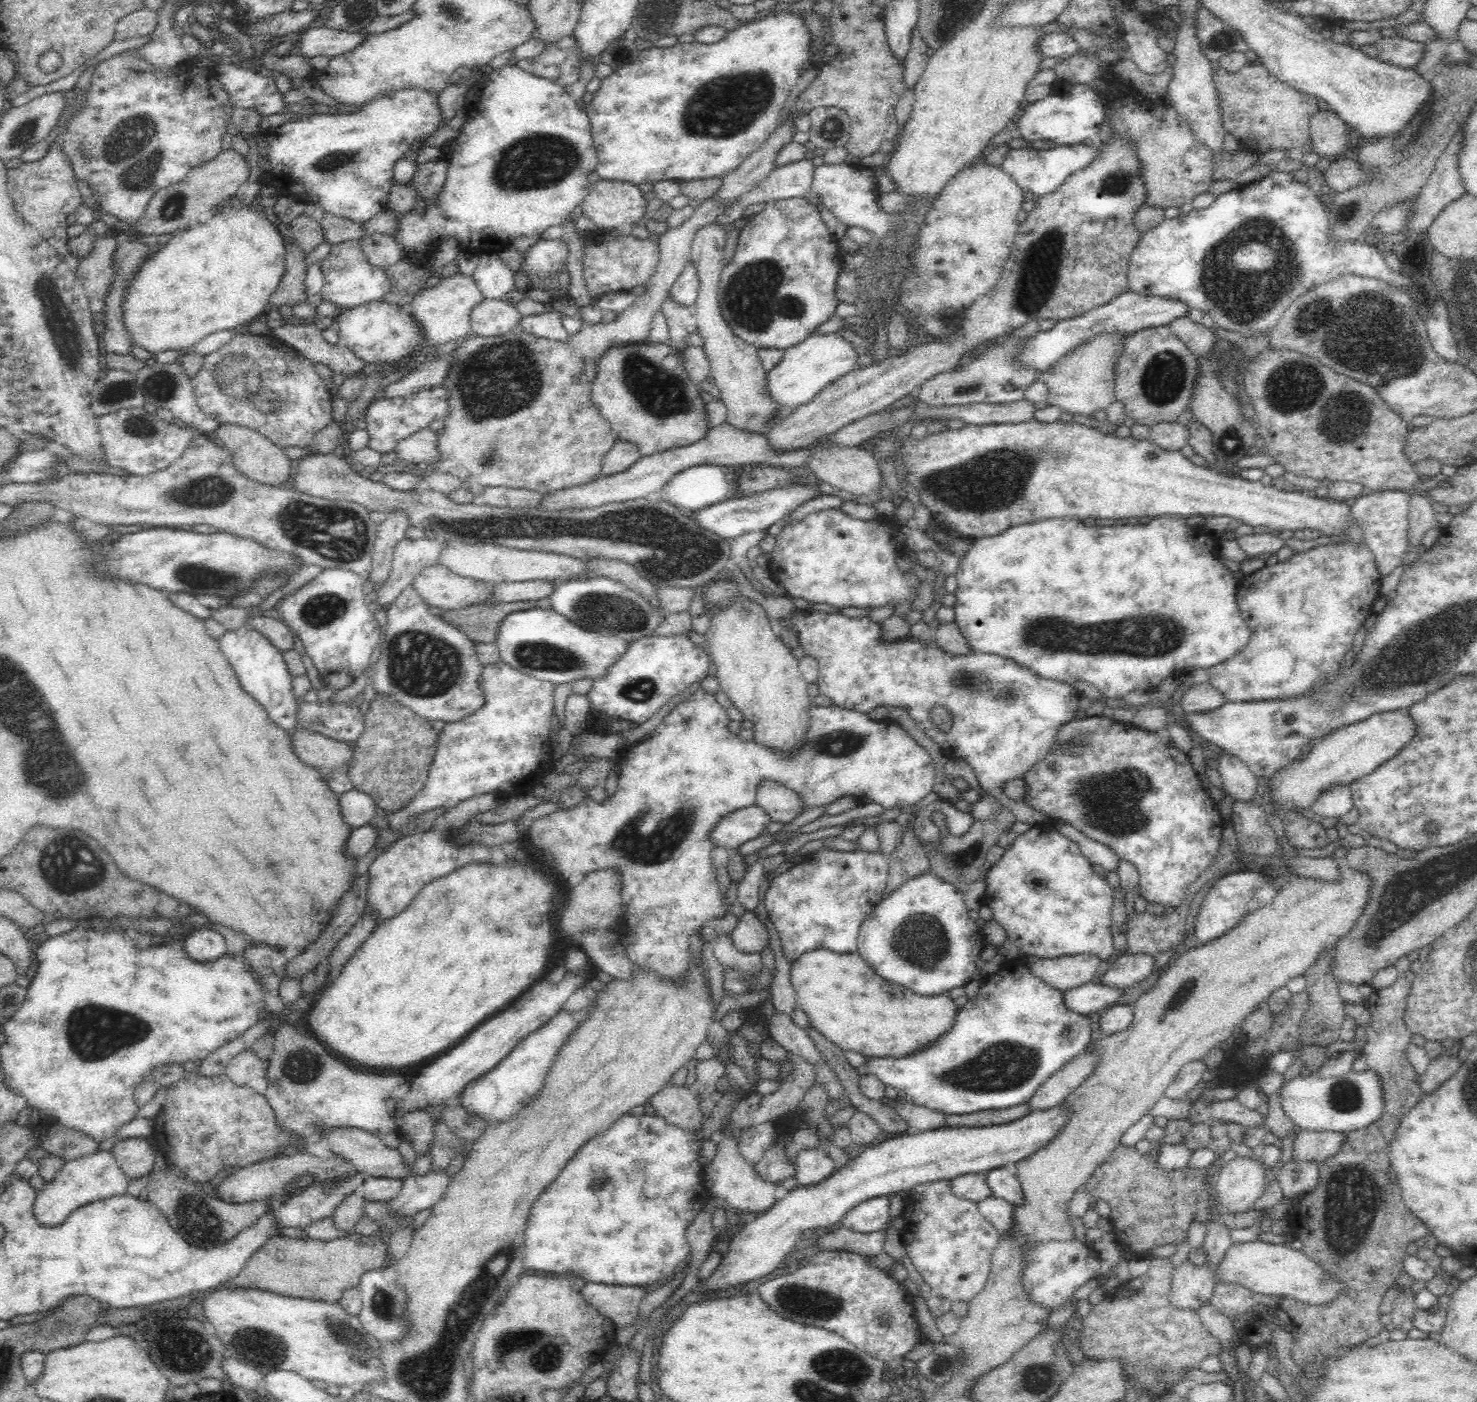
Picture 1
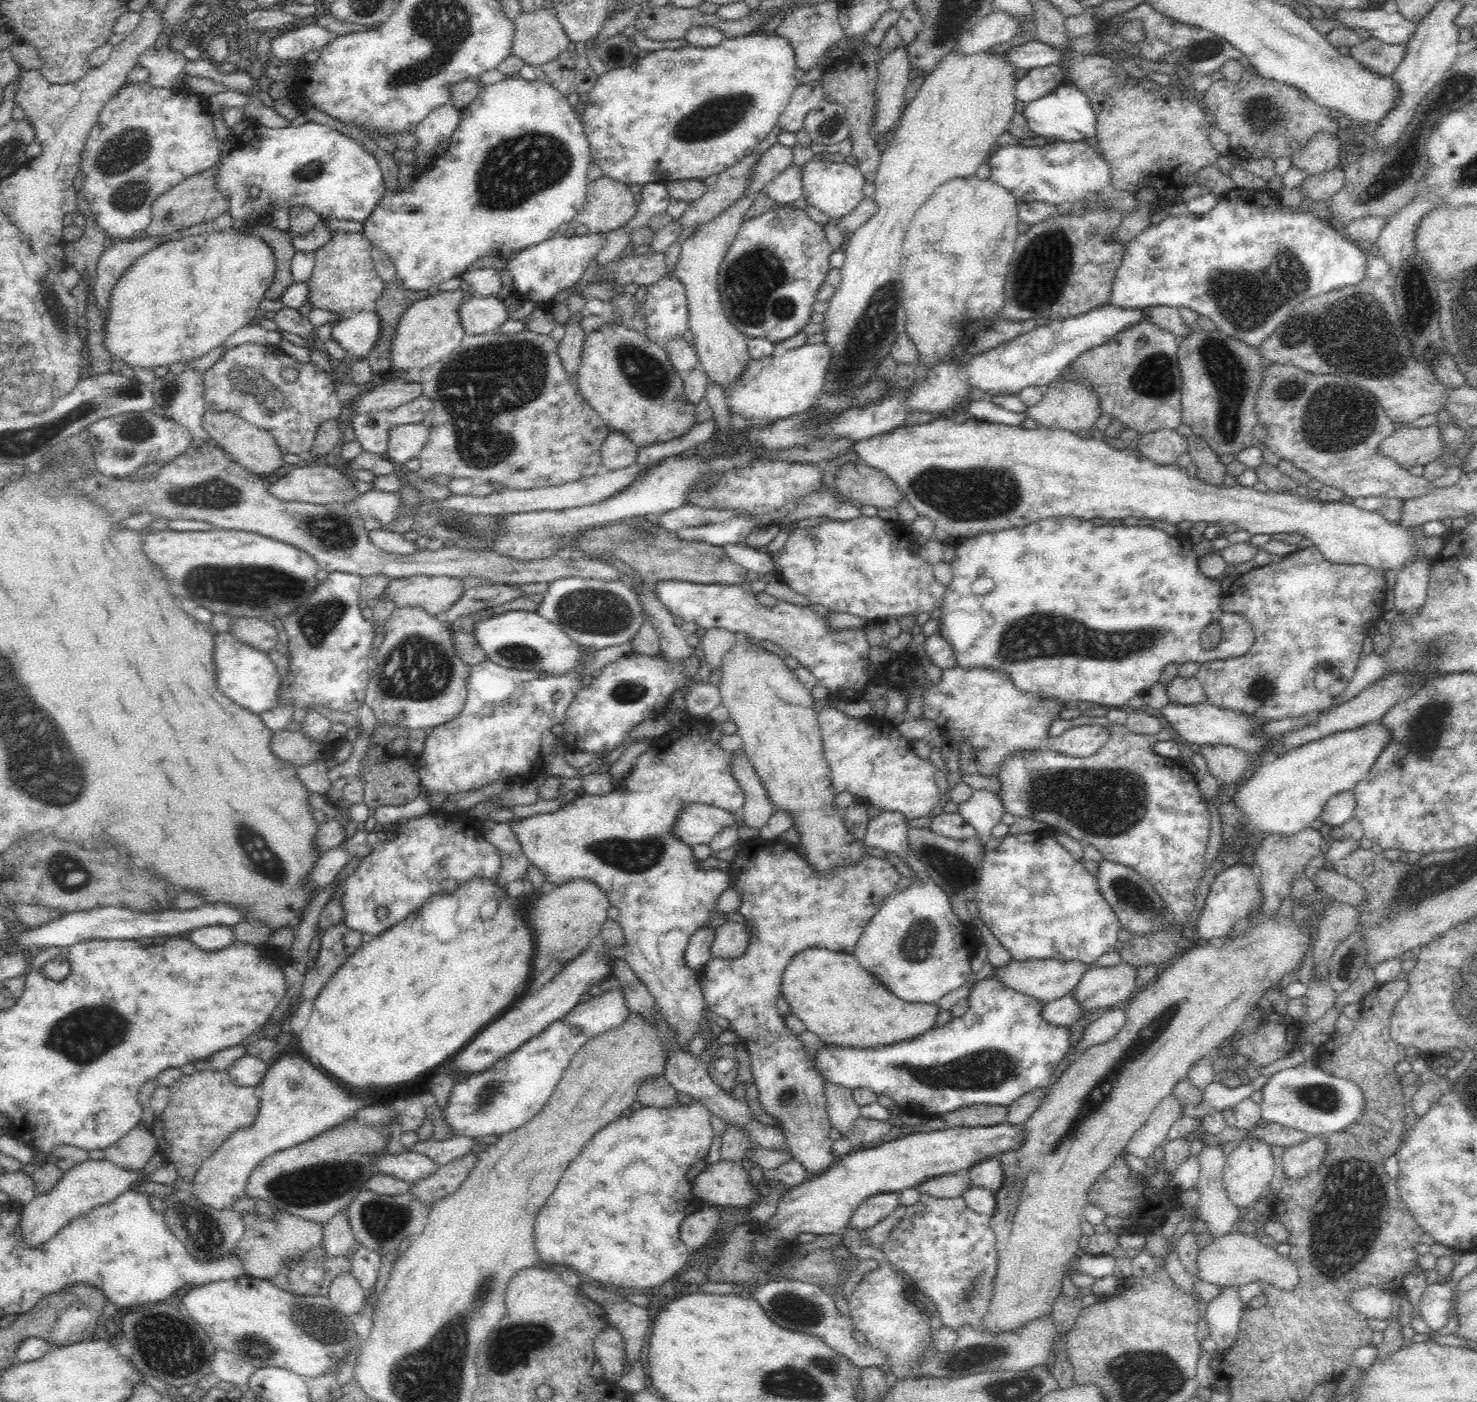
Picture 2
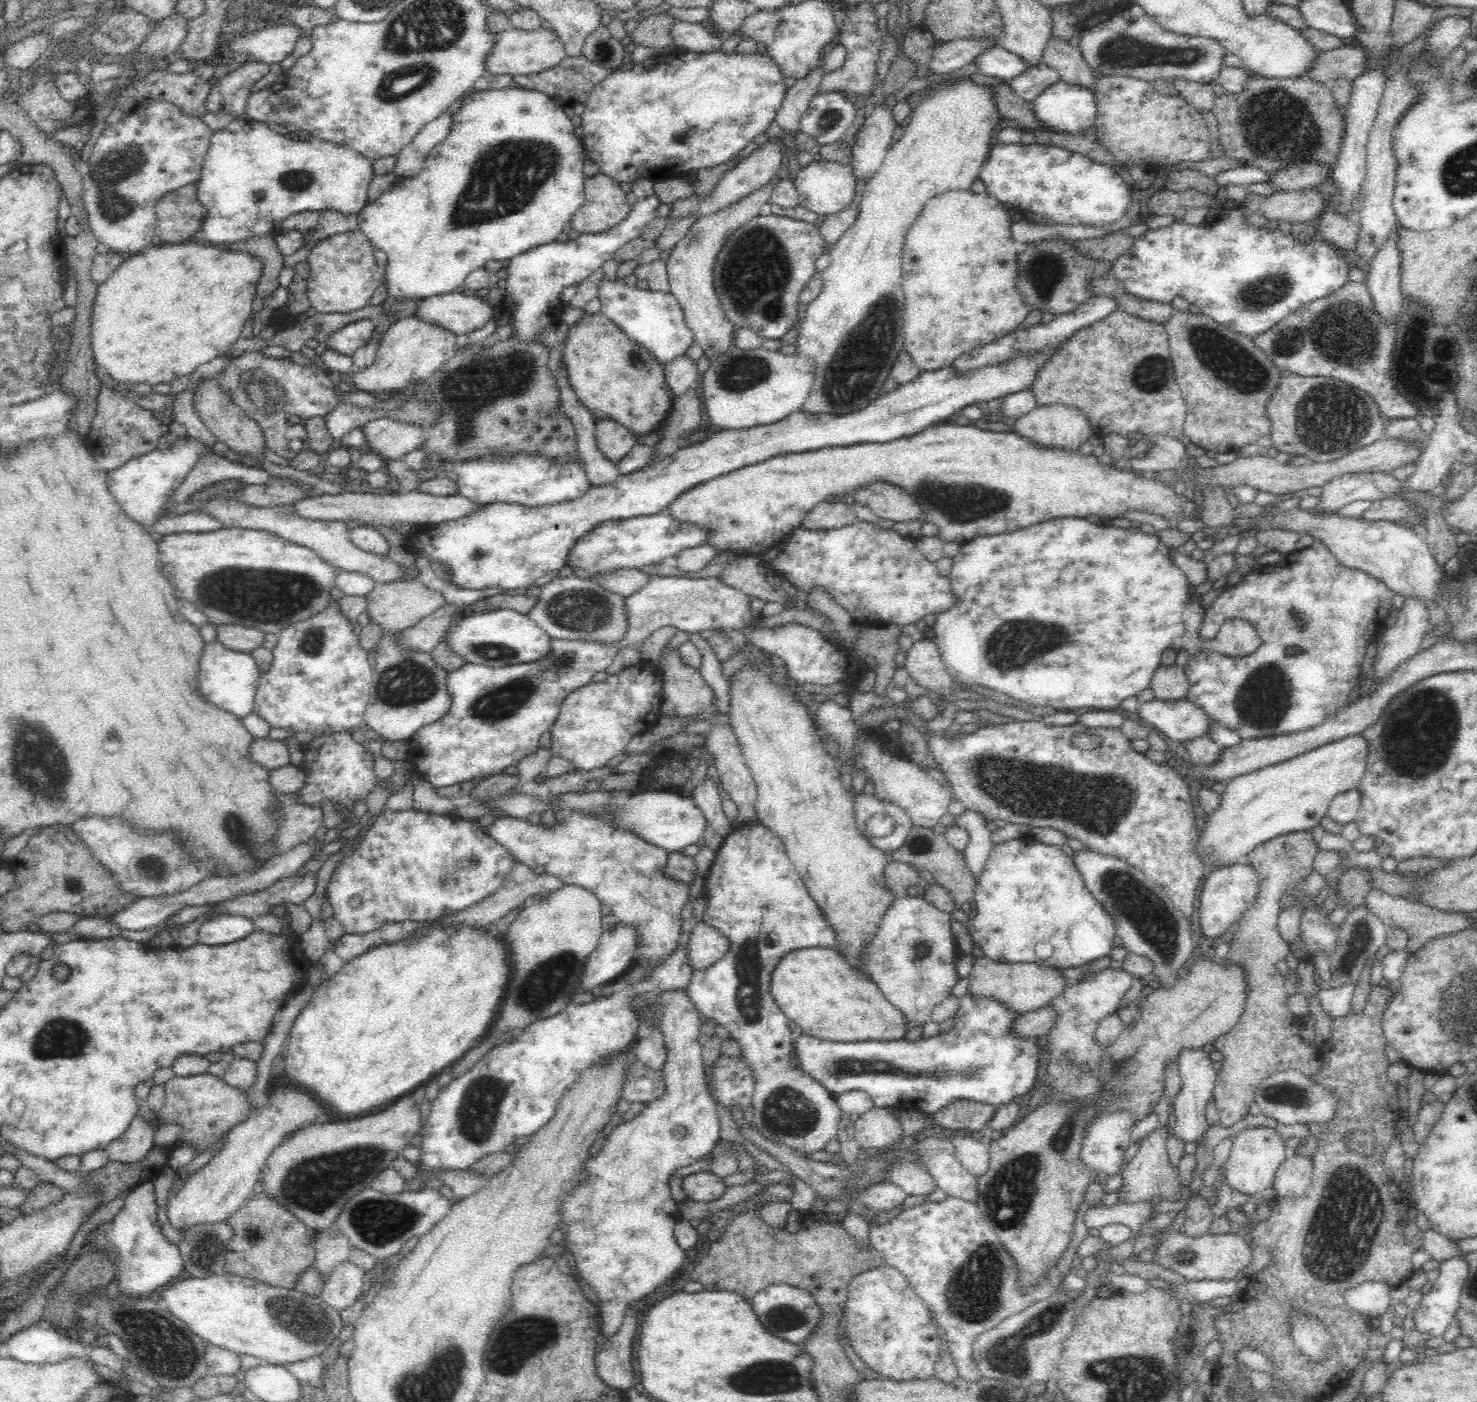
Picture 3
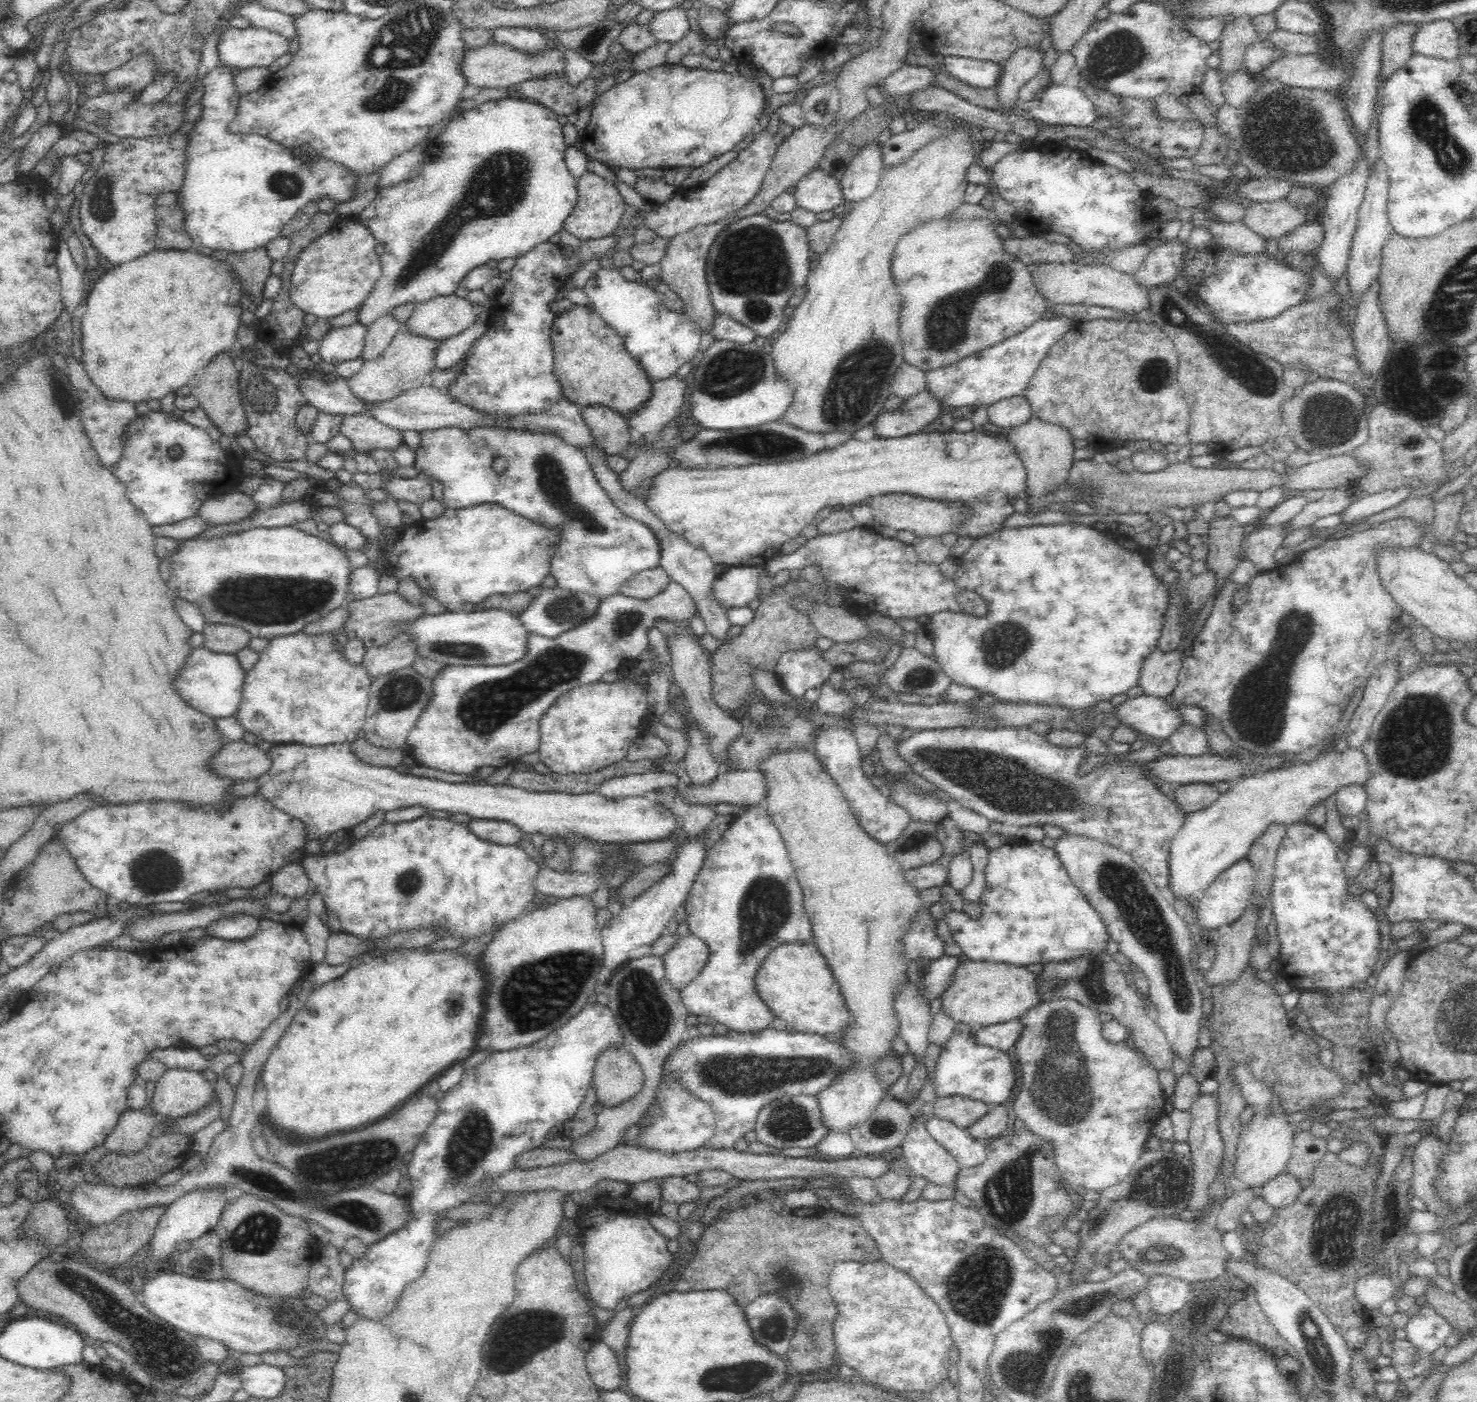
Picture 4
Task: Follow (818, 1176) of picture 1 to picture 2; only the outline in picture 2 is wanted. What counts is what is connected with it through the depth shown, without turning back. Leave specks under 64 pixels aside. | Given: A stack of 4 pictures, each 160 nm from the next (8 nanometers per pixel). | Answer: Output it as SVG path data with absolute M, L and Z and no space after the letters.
M760 837L752 838L750 840L741 841L740 849L735 857L735 859L730 863L731 869L731 888L734 889L742 899L742 904L737 908L738 911L733 918L739 919L740 922L745 926L745 931L749 934L749 941L744 954L732 959L712 959L706 967L699 973L699 983L702 989L703 997L705 998L705 1006L711 1010L711 1014L715 1016L722 1016L728 1019L729 1029L734 1030L739 1036L738 1042L742 1043L747 1049L750 1056L750 1066L752 1072L752 1080L754 1086L758 1090L757 1101L761 1105L762 1109L770 1116L773 1116L778 1120L777 1128L780 1129L787 1138L787 1143L789 1146L789 1151L794 1160L797 1160L806 1169L807 1178L816 1177L826 1169L829 1168L837 1160L837 1156L832 1152L831 1146L833 1141L830 1139L830 1129L833 1127L830 1117L828 1116L826 1109L826 1097L824 1097L824 1077L819 1074L817 1069L812 1067L806 1051L804 1051L804 1046L798 1035L793 1034L792 1031L786 1027L784 1023L784 1015L778 1011L778 1005L776 1005L776 998L781 992L781 982L782 976L784 975L785 969L788 964L792 961L792 958L796 956L797 952L809 949L828 949L831 951L836 951L839 953L854 954L855 946L862 934L863 930L866 928L870 918L876 914L886 901L888 896L895 893L896 886L898 885L898 880L900 880L900 874L898 874L897 869L889 862L888 859L882 858L868 858L867 860L861 861L860 863L855 863L854 865L849 865L846 867L839 867L838 869L833 869L828 873L816 873L814 869L806 863L806 860L801 858L796 847L789 845L786 842L780 842L779 840L763 840Z

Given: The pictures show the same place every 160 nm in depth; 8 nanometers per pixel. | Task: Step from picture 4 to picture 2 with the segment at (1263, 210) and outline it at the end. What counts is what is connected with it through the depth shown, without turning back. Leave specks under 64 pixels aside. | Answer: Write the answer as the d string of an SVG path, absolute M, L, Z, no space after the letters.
M1342 167L1332 168L1320 174L1309 175L1299 185L1304 196L1308 196L1312 202L1327 201L1336 194L1346 182L1345 172Z

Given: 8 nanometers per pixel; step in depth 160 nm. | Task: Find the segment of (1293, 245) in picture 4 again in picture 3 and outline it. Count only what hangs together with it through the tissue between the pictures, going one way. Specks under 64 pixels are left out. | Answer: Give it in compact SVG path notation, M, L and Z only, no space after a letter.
M1326 209L1318 217L1316 237L1348 252L1355 248L1360 225L1355 217L1344 218Z

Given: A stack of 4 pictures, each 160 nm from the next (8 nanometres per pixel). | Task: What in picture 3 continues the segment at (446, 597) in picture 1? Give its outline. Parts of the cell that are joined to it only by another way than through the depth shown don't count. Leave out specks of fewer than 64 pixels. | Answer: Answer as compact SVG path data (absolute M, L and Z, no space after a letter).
M418 577L413 581L394 581L376 584L366 597L366 611L371 622L379 622L384 633L398 633L417 624L425 616L432 614L438 607L446 604L439 591L425 587Z

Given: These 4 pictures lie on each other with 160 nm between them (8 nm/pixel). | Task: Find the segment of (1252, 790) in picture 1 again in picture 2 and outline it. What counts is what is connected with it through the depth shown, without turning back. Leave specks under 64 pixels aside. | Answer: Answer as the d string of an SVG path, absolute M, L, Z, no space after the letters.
M1202 745L1199 753L1206 759L1208 770L1220 784L1238 783L1246 768L1251 767L1244 751L1234 746Z

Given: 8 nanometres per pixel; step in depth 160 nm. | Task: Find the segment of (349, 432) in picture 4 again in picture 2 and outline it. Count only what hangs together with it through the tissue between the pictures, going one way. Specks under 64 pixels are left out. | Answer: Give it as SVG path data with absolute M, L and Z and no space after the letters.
M406 424L396 426L389 433L384 457L396 464L404 464L418 457L428 440L429 429L424 424Z

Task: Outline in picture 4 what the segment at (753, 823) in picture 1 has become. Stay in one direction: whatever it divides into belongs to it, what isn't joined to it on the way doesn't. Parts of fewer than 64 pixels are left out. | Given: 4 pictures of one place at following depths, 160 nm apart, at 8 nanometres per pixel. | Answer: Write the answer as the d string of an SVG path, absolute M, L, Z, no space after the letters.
M340 742L324 746L304 745L302 743L283 743L272 747L268 752L272 759L270 768L255 778L257 794L267 798L272 806L283 810L292 818L299 818L306 825L306 839L325 840L338 831L350 832L359 823L368 820L378 810L388 812L408 806L423 806L427 810L444 810L451 814L468 814L473 819L502 820L514 824L522 833L531 836L542 833L547 837L578 835L596 843L626 844L636 842L654 842L679 836L682 828L676 822L676 816L658 803L652 795L626 796L606 800L599 792L584 794L566 794L564 792L530 792L506 785L480 783L452 783L442 780L418 777L410 773L399 773L396 769L384 766L372 766L360 760L351 749L350 742Z

